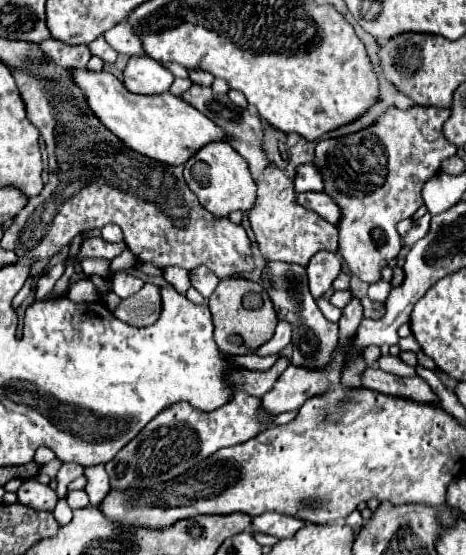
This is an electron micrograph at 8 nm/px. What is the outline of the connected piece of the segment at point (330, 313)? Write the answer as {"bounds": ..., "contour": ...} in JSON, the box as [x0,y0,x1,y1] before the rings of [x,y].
{"bounds":[316,297,342,323],"contour":[[[324,297],[316,300],[316,303],[319,309],[322,311],[323,315],[328,319],[330,322],[337,323],[342,315],[342,310],[334,307],[328,300]]]}

